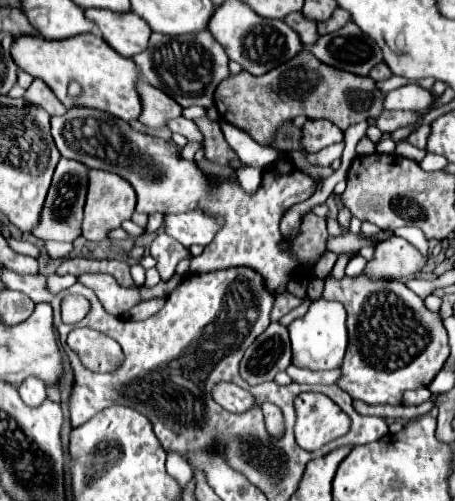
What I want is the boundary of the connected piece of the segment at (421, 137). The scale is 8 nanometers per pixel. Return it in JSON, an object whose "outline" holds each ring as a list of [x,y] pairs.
{"outline":[[[423,125],[419,127],[417,131],[413,131],[405,141],[419,147],[419,149],[425,149],[425,143],[427,143],[427,137],[429,137],[429,125]]]}

